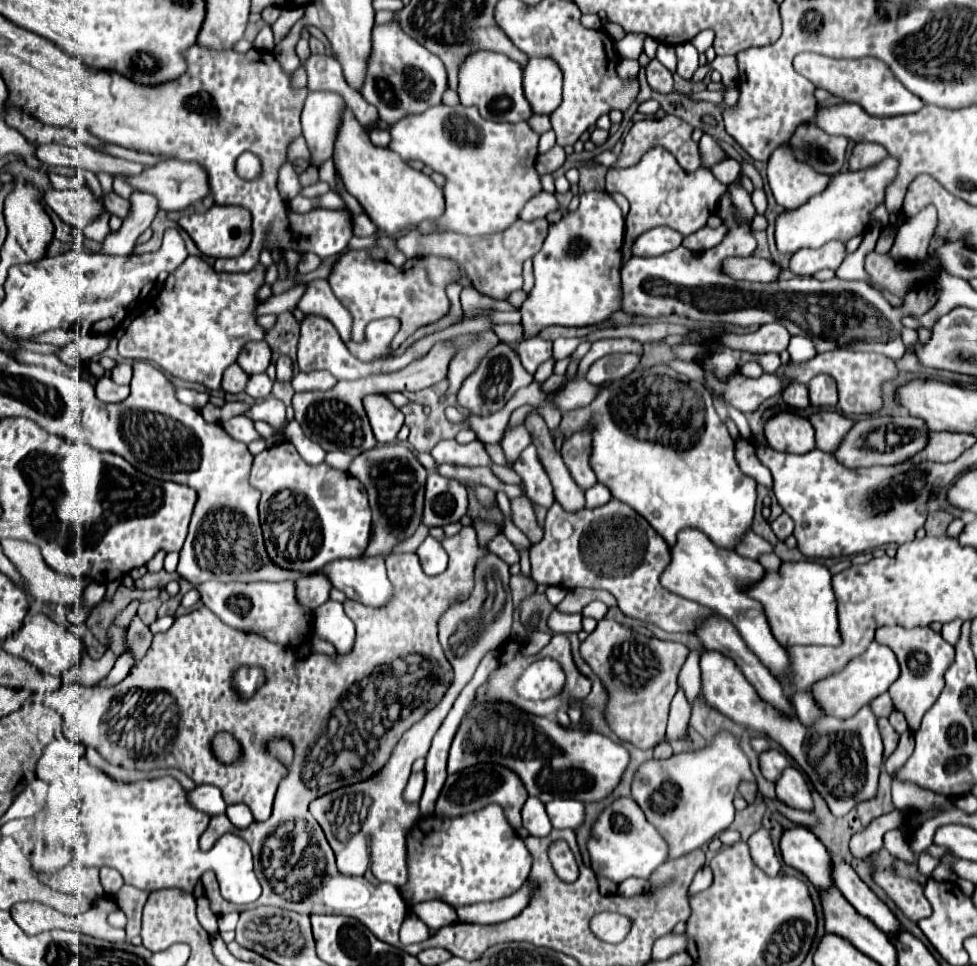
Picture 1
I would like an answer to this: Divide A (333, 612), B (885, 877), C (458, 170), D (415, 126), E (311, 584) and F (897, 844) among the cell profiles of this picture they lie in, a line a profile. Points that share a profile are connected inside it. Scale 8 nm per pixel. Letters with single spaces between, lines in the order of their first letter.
A
B
C D
E
F

